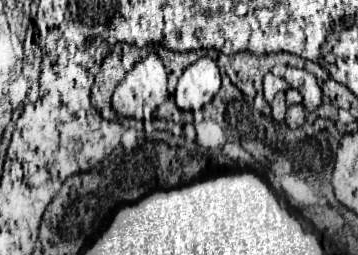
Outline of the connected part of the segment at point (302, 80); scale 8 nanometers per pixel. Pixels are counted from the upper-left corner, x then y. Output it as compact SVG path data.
M287 66L283 78L289 82L291 88L297 88L303 94L303 106L307 110L315 110L323 102L321 100L321 88L319 88L319 84L311 72Z

